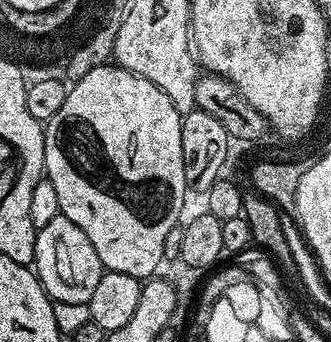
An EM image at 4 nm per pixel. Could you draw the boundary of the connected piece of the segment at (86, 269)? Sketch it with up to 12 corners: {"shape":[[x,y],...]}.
{"shape":[[62,214],[36,231],[33,271],[52,301],[89,304],[105,273]]}

